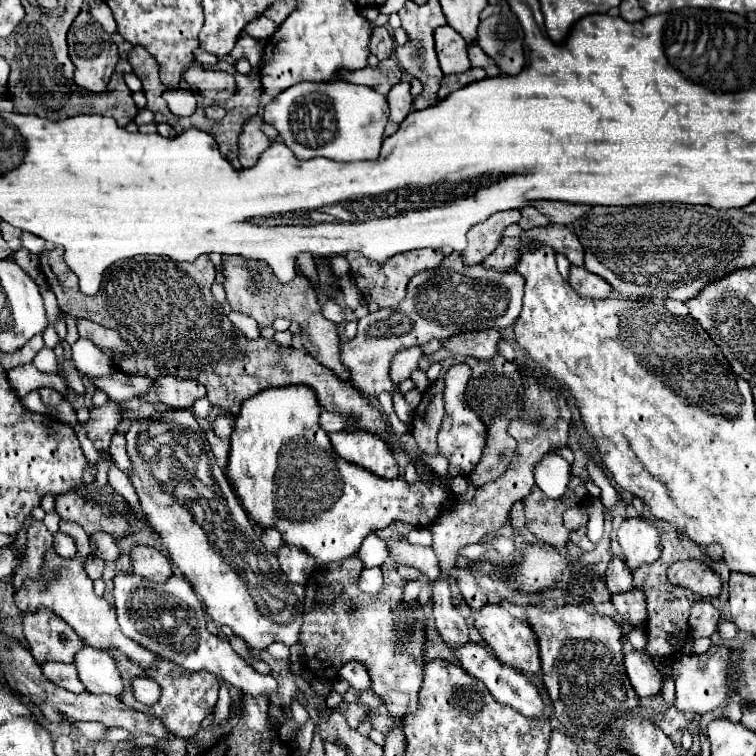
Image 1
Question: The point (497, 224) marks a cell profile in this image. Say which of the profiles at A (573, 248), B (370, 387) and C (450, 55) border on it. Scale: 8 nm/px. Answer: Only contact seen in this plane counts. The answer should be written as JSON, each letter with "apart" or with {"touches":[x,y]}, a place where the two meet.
{"A":{"touches":[508,226]},"B":{"touches":[465,263]},"C":"apart"}

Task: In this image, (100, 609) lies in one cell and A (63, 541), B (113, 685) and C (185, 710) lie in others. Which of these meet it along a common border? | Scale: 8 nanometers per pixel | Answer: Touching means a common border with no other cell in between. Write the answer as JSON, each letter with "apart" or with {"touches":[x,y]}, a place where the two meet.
{"A":{"touches":[74,543]},"B":{"touches":[97,649]},"C":{"touches":[134,662]}}

